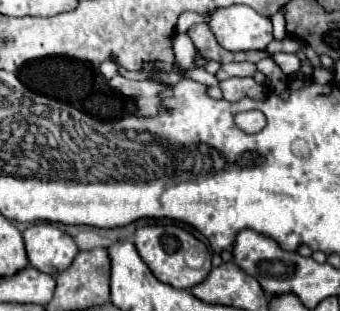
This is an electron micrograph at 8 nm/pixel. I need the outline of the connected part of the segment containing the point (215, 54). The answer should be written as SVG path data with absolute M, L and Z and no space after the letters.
M195 24L189 28L189 36L195 44L195 48L209 60L217 60L221 64L229 64L229 62L241 62L241 60L249 60L257 63L263 58L269 57L270 54L264 51L248 51L245 53L235 53L225 50L217 44L217 38L213 36L211 28L207 24Z

